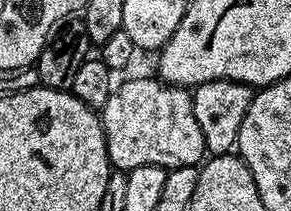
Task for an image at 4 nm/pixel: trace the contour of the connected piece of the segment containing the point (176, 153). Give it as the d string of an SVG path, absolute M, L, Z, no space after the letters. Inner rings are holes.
M157 77L119 82L100 112L111 168L127 172L140 165L173 169L201 164L207 150L192 109L193 100L187 88L164 83Z

